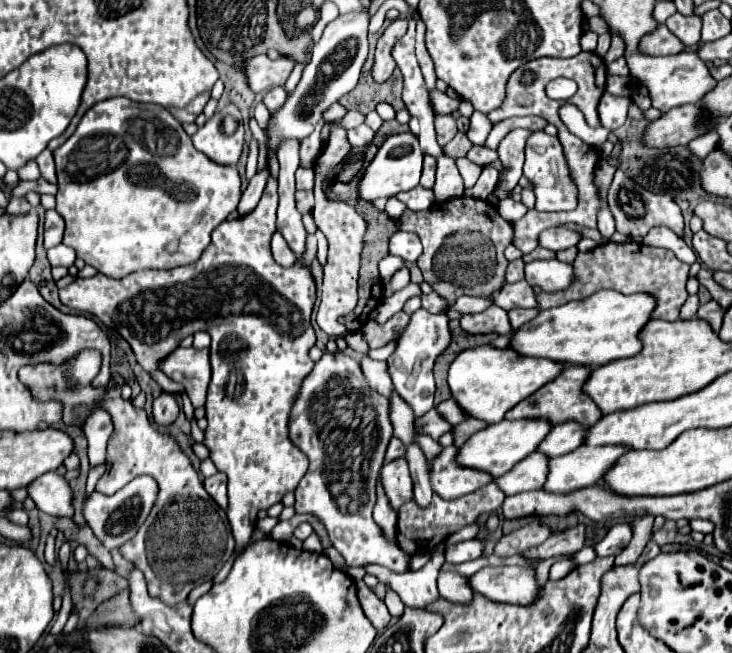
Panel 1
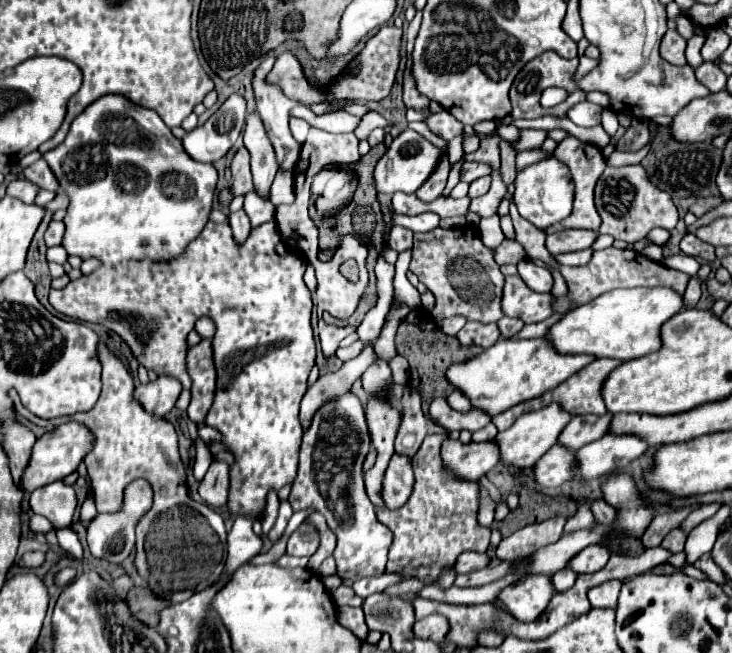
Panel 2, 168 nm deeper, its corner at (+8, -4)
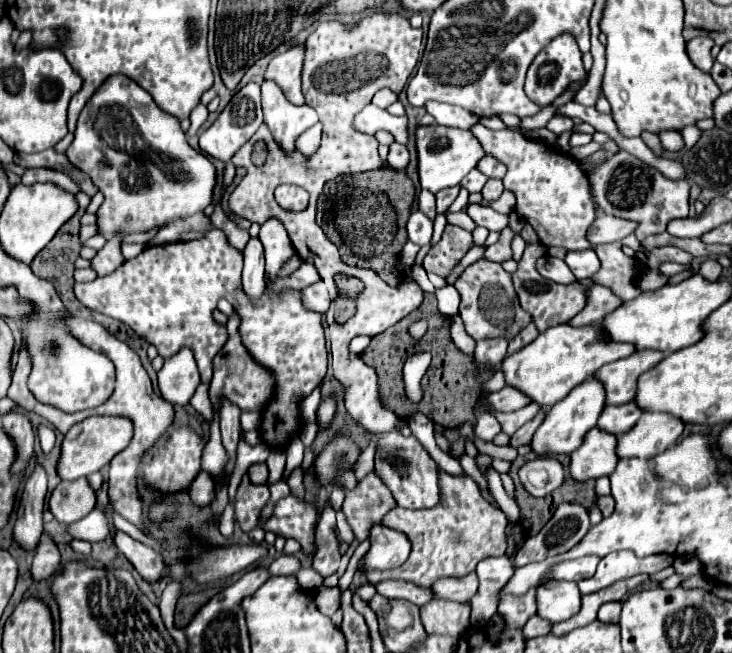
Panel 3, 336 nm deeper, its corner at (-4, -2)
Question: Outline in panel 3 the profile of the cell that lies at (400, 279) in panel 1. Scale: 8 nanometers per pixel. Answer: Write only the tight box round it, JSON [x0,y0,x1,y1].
[406,211,432,245]

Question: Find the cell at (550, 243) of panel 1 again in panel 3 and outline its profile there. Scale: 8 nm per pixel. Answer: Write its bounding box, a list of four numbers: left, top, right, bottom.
[588,215,636,245]

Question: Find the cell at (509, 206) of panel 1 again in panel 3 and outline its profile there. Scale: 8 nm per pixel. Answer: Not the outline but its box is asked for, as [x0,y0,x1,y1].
[470,123,596,251]

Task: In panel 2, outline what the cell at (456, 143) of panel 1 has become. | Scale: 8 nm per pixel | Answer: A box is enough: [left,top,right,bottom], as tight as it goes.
[416,157,450,203]

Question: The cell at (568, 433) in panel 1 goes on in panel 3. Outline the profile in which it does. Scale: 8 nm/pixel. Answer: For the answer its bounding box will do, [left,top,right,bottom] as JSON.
[596,401,642,435]

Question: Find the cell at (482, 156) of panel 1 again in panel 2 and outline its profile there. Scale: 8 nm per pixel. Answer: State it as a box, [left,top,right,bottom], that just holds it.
[460,163,488,183]

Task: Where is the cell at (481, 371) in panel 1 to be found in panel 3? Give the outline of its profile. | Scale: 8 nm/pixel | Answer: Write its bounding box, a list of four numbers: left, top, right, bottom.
[500,325,634,407]

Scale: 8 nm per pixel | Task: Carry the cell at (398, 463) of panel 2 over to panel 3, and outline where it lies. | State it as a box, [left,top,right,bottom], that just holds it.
[376,431,440,509]

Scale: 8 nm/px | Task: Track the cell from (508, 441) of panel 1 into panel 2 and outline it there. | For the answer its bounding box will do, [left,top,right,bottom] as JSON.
[496,403,572,469]

